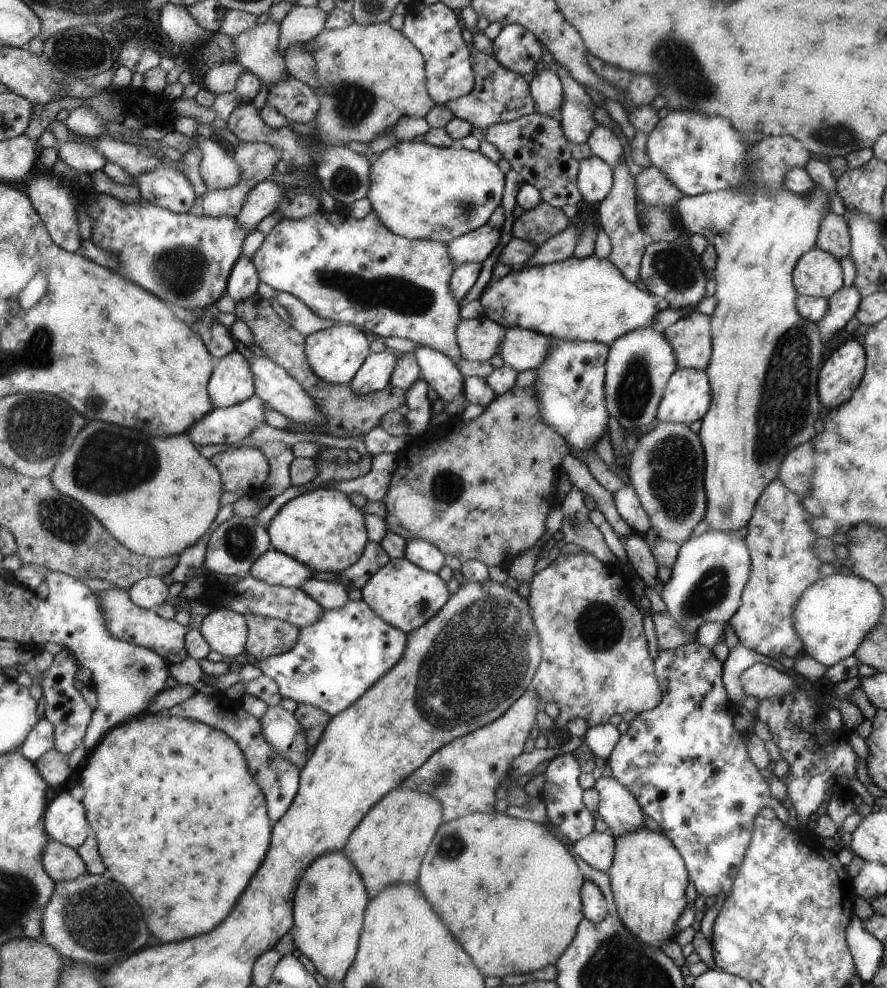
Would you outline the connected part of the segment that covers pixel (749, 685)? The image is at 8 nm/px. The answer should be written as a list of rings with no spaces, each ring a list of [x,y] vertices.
[[[753,663],[751,666],[748,666],[741,673],[740,681],[745,691],[745,695],[750,694],[757,699],[768,699],[774,696],[780,697],[796,689],[793,679],[767,663]]]

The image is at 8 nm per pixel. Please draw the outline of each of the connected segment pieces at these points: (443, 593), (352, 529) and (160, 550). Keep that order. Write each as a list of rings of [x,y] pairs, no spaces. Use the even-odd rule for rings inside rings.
[[[405,557],[389,559],[367,580],[360,593],[362,600],[377,616],[404,633],[421,627],[450,599],[446,581],[438,573],[423,570]]]
[[[315,489],[294,496],[280,508],[268,526],[273,548],[304,564],[311,571],[340,573],[361,558],[368,543],[364,512],[344,492]]]
[[[91,422],[91,424],[87,424],[79,432],[74,445],[62,454],[62,458],[56,464],[51,477],[55,488],[58,488],[59,492],[78,500],[83,506],[86,506],[117,540],[127,545],[127,548],[130,548],[134,553],[139,553],[154,559],[179,555],[183,550],[187,550],[191,544],[195,544],[201,536],[205,536],[205,532],[215,522],[215,516],[219,514],[219,508],[222,506],[222,496],[225,490],[222,472],[210,459],[205,458],[197,450],[197,446],[195,446],[195,443],[187,433],[168,437],[145,436],[143,431],[124,426],[115,426],[115,424],[107,424],[107,422]]]

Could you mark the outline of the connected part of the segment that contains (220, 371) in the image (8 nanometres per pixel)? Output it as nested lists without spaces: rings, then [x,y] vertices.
[[[235,350],[216,362],[209,392],[216,407],[230,407],[256,394],[252,362]]]

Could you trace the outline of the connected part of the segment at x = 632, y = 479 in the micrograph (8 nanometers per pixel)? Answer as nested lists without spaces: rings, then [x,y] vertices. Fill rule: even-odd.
[[[654,422],[639,436],[634,451],[628,462],[628,479],[637,495],[638,502],[648,514],[650,526],[655,528],[656,536],[661,539],[680,544],[692,530],[693,526],[702,520],[705,514],[706,501],[703,492],[703,450],[701,450],[697,434],[693,434],[683,423]]]

